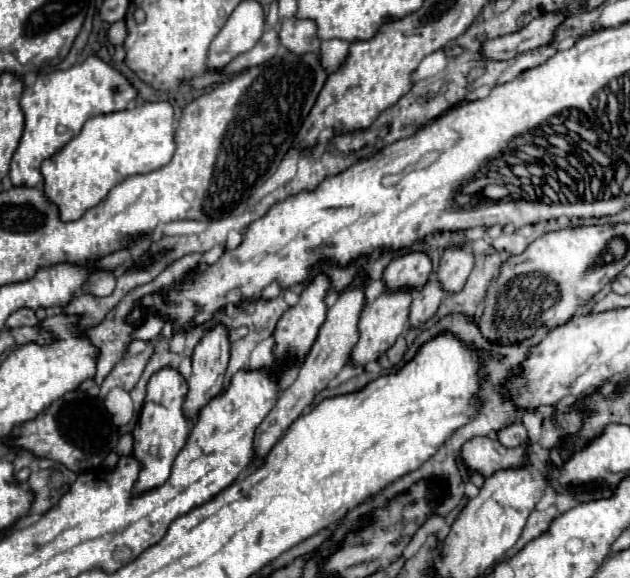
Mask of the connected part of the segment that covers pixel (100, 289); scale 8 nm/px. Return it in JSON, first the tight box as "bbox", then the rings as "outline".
{"bbox":[86,270,114,296],"outline":[[[94,270],[90,274],[90,282],[86,282],[86,294],[92,296],[110,296],[114,290],[114,274],[106,274],[106,270]]]}

